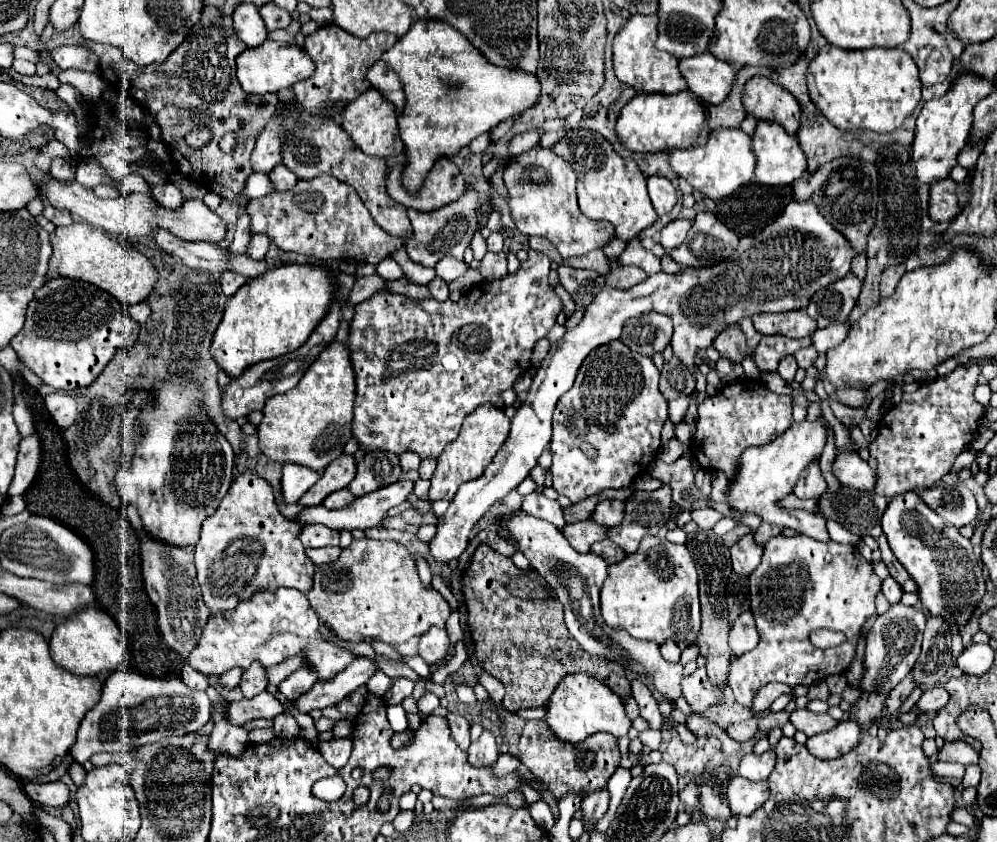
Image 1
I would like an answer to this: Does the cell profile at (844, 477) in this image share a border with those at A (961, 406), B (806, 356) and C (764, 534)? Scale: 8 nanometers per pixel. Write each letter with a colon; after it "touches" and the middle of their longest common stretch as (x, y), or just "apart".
A: touches (875, 480)
B: apart
C: apart

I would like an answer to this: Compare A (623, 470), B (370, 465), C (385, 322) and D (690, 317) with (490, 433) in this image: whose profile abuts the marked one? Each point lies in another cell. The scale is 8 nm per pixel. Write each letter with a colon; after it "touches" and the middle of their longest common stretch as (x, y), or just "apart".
A: apart
B: apart
C: touches (464, 419)
D: touches (486, 465)

